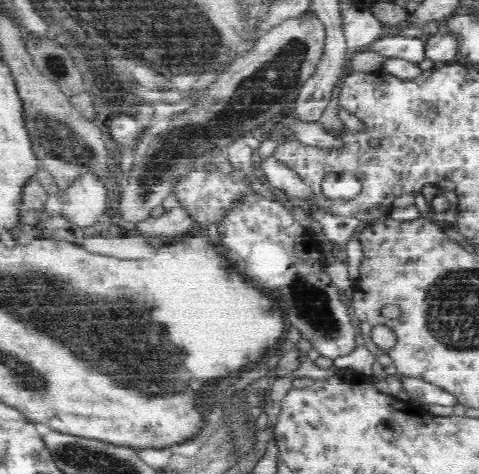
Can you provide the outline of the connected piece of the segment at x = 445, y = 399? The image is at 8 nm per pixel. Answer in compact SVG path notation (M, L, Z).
M397 375L402 383L403 390L408 393L412 399L421 401L422 406L430 404L438 404L439 406L457 406L458 400L454 394L447 392L439 386L430 382L421 380L421 378L406 377Z

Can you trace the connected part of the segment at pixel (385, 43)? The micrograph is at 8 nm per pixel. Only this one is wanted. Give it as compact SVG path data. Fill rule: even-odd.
M388 35L384 38L374 40L366 46L369 52L378 52L387 59L400 58L407 62L421 63L425 58L426 39L425 37L410 37L400 35Z

